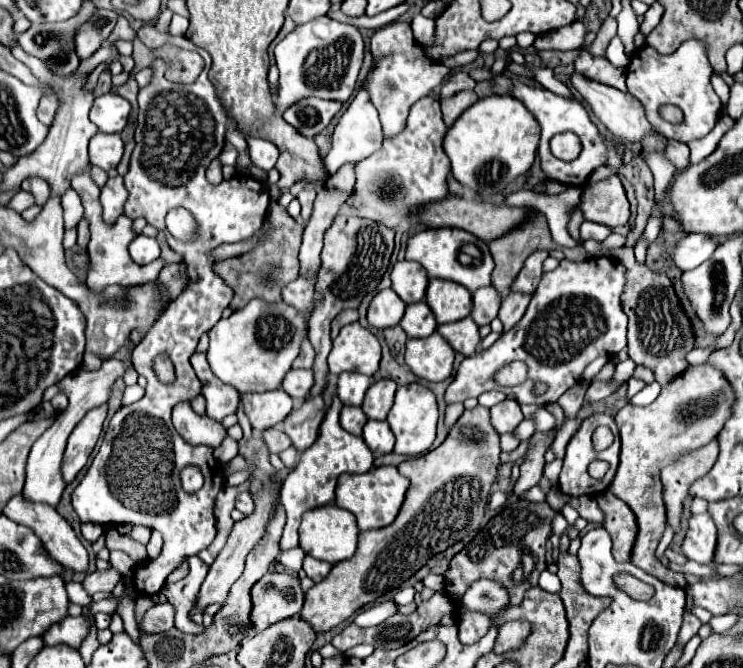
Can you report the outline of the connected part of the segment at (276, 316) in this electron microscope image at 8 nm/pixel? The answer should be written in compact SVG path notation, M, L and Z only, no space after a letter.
M249 301L247 307L235 311L231 317L221 319L211 331L209 331L209 351L207 351L207 359L209 365L213 369L213 373L227 385L233 385L241 395L243 393L261 393L261 391L271 391L277 389L285 377L285 373L291 369L293 359L299 353L299 345L301 339L307 333L307 325L305 319L301 317L301 313L297 313L293 307L289 307L287 303L265 303L265 301Z

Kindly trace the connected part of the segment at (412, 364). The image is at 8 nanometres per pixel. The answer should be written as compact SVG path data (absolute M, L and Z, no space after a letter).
M439 333L425 339L407 339L405 363L421 379L443 381L451 375L455 361L455 351Z

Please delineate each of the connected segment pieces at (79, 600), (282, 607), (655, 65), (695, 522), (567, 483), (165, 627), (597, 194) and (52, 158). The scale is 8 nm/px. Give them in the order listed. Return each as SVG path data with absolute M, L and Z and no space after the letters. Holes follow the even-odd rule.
M67 583L67 593L69 593L71 603L77 603L77 605L81 605L81 607L93 603L93 599L87 595L87 591L83 589L81 583Z
M267 573L261 577L253 591L251 621L257 631L267 629L287 617L295 617L303 607L303 589L299 577L289 573Z
M685 41L671 55L661 55L649 45L643 45L639 47L639 51L631 57L631 63L627 65L627 91L641 101L647 113L647 121L651 121L651 127L657 133L665 135L667 139L689 143L693 139L705 137L717 123L721 99L713 91L713 85L711 85L713 69L705 51L707 49L701 41ZM663 103L681 107L681 111L685 113L685 121L681 125L663 121L659 117L659 105Z
M699 513L691 515L687 523L687 537L681 543L683 555L697 563L713 563L717 545L717 529L713 519L707 513Z
M593 413L591 417L583 419L581 427L577 429L577 433L571 437L569 445L567 445L567 451L565 451L565 459L563 459L563 469L561 469L561 475L559 475L559 485L561 485L561 491L567 493L567 495L589 495L589 493L599 493L603 489L609 487L615 471L617 471L617 465L619 465L619 451L621 451L621 443L619 443L619 431L617 431L617 425L615 425L615 419L611 415L605 415L605 413ZM599 425L607 425L613 435L615 435L615 441L611 447L607 447L605 451L597 453L593 449L593 443L591 443L591 435L593 431L599 427ZM593 459L605 459L609 465L611 465L611 471L607 471L607 475L601 479L601 481L595 481L589 477L587 473L587 465L593 461Z
M169 603L165 605L153 605L145 617L141 619L139 623L139 629L147 635L153 635L153 633L167 633L171 627L173 627L173 607Z
M611 175L605 181L587 185L581 199L581 211L587 221L607 225L611 229L627 225L631 211L625 189L617 175Z
M19 45L11 49L13 57L17 57L19 61L23 61L31 73L43 81L45 85L51 85L51 91L59 97L59 109L55 113L55 119L49 127L49 133L43 141L43 145L39 145L39 149L35 149L35 153L31 155L25 155L25 157L19 157L17 165L7 169L5 171L5 181L1 185L1 191L9 191L13 189L13 185L19 185L19 179L29 179L29 177L39 177L43 181L49 183L51 187L51 197L63 197L63 211L65 211L65 229L71 229L75 227L77 223L77 231L79 231L79 237L77 237L77 247L79 249L85 249L87 247L87 241L89 241L89 233L87 233L87 219L83 217L83 205L81 205L81 199L79 195L71 189L71 177L83 173L89 165L89 157L87 157L87 145L89 145L89 139L97 133L95 125L89 121L89 109L93 105L93 93L91 91L85 91L85 83L89 79L89 73L87 75L77 75L77 73L69 73L67 77L59 77L57 73L51 73L51 69L45 67L43 61L39 61L37 57L33 55L27 55Z

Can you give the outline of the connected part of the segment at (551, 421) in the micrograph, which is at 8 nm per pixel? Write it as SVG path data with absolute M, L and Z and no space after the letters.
M539 409L531 415L531 419L535 421L535 431L547 431L551 425L555 425L555 417L547 411L547 409Z

